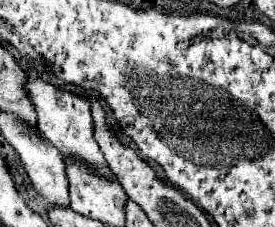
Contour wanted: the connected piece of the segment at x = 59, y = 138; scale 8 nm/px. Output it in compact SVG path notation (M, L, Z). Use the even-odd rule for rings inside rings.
M32 76L26 78L24 90L26 90L26 94L28 94L28 98L36 110L38 130L44 134L44 138L48 138L60 150L60 154L64 158L72 156L72 158L84 160L98 174L112 174L102 152L100 152L100 146L96 144L96 140L92 136L92 114L90 114L90 106L88 106L86 98L72 94L70 90L62 90L62 88L50 84L46 80L32 78Z

